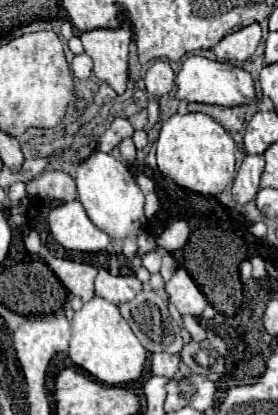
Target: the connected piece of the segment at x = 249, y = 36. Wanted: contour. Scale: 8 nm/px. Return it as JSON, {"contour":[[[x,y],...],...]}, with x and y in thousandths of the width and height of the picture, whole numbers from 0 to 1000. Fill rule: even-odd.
{"contour":[[[903,58],[809,87],[766,116],[766,125],[788,149],[881,149],[888,140],[910,135],[932,96],[939,96],[939,67],[932,58]]]}

